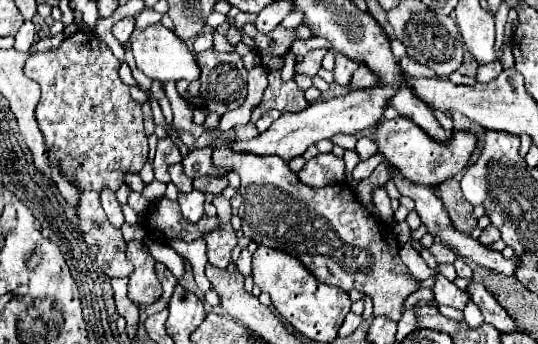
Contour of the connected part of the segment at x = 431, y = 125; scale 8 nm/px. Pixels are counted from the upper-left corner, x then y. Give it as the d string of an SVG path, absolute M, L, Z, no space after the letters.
M402 87L392 99L390 99L390 107L394 107L396 111L400 111L400 115L408 117L410 121L414 121L416 125L420 125L420 129L424 129L434 141L448 141L446 131L442 129L442 125L436 121L432 109L428 109L410 89Z

